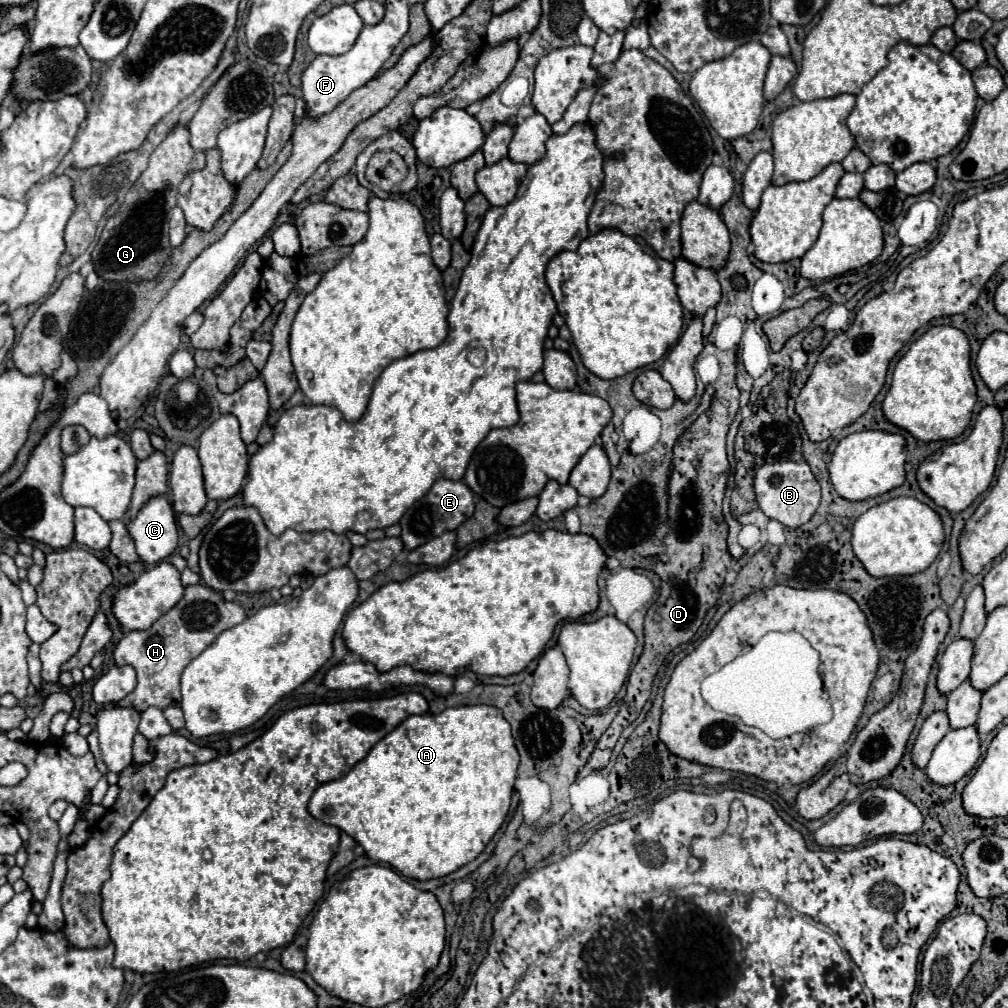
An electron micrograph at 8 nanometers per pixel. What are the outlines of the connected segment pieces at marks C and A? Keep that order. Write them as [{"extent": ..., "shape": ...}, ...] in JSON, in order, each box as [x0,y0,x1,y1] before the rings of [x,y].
[{"extent":[126,497,178,565],"shape":[[[152,497],[126,527],[144,563],[156,565],[168,559],[178,547],[178,525],[172,505],[164,497]]]},{"extent":[308,705,520,881],"shape":[[[462,705],[462,707],[448,707],[448,709],[444,709],[438,715],[432,715],[432,713],[412,715],[406,721],[402,721],[394,731],[390,731],[384,739],[380,739],[380,743],[376,743],[372,747],[372,751],[360,763],[356,763],[344,777],[340,777],[336,781],[322,783],[314,791],[314,795],[312,795],[310,803],[308,803],[308,811],[310,811],[312,817],[320,819],[322,823],[334,825],[334,827],[342,829],[344,833],[348,833],[350,837],[354,837],[364,847],[364,851],[366,851],[366,855],[370,859],[380,861],[380,863],[388,863],[390,867],[394,867],[404,877],[418,879],[418,881],[428,881],[428,879],[444,877],[444,875],[460,869],[462,865],[470,863],[472,859],[476,859],[484,851],[484,847],[488,845],[492,835],[500,829],[500,825],[504,823],[504,819],[508,815],[518,761],[520,761],[520,757],[518,757],[518,751],[516,751],[516,745],[514,745],[514,737],[510,733],[510,723],[502,717],[502,711],[498,707]]]}]

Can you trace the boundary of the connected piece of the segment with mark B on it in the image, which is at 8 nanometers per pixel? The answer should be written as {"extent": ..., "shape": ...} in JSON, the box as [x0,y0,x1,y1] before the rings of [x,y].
{"extent":[754,461,820,529],"shape":[[[778,461],[762,465],[754,477],[754,491],[760,509],[770,519],[784,523],[790,529],[798,529],[800,525],[808,523],[820,505],[820,485],[806,463]]]}

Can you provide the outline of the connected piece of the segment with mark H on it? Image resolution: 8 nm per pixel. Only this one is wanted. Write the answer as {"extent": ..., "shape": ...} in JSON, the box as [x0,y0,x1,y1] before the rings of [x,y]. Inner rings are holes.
{"extent":[114,585,246,711],"shape":[[[190,585],[184,591],[184,597],[178,605],[162,615],[148,631],[130,631],[126,633],[114,649],[114,661],[118,667],[130,665],[136,669],[138,685],[132,695],[126,695],[116,703],[116,707],[134,707],[144,711],[148,707],[166,709],[170,705],[180,705],[180,675],[184,667],[212,645],[220,631],[234,627],[246,619],[244,609],[234,601],[224,601],[222,593],[212,591],[208,585]]]}

